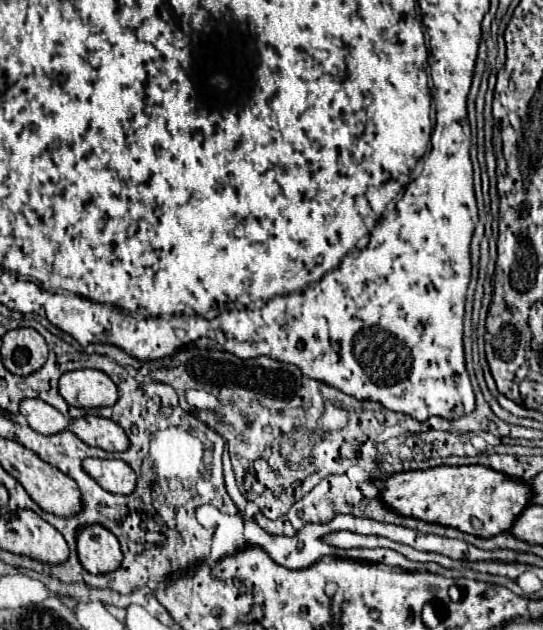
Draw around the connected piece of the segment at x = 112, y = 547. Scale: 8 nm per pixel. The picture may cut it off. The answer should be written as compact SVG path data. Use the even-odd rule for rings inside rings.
M89 525L79 529L77 553L81 565L93 575L117 571L123 561L119 541L101 525Z

